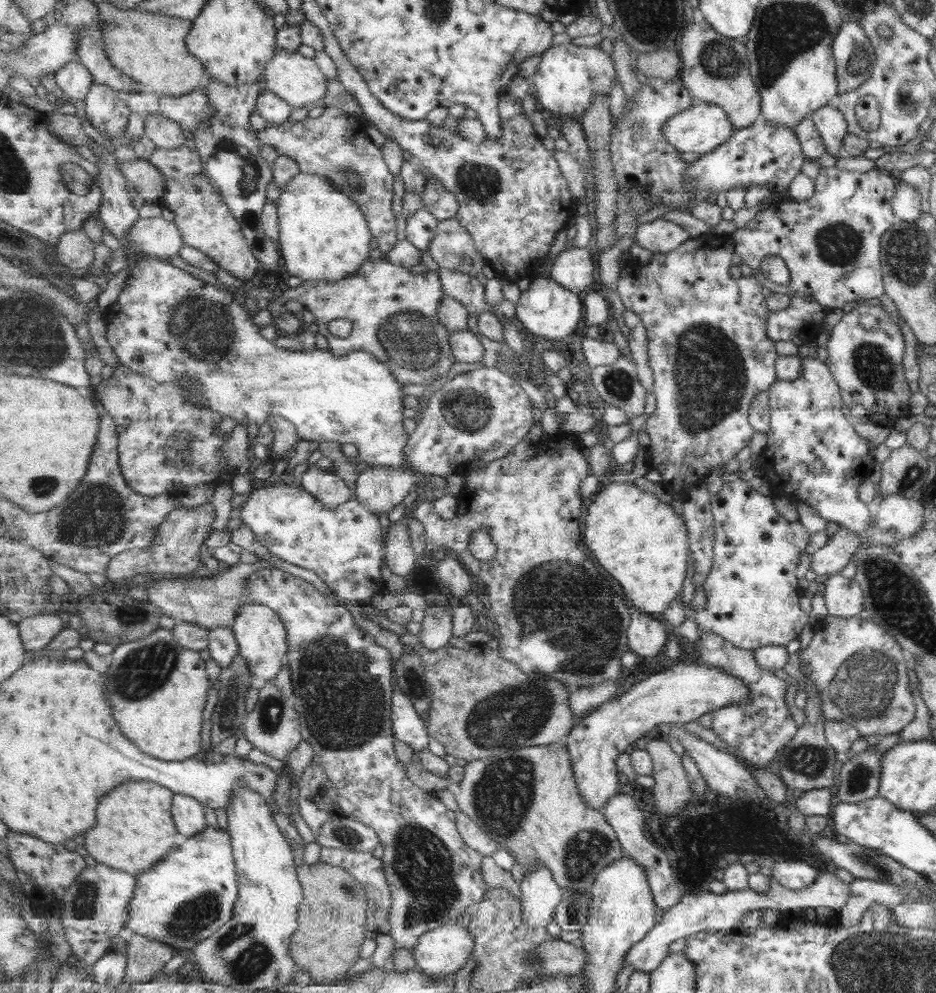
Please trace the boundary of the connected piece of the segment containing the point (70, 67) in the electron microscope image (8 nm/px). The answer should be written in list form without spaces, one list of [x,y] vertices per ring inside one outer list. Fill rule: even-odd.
[[[69,62],[56,72],[58,87],[65,97],[86,100],[93,86],[93,74],[81,62]]]

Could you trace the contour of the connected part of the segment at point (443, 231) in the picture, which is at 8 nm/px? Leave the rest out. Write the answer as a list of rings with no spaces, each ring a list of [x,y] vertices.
[[[457,217],[440,221],[428,253],[439,267],[460,270],[476,276],[485,270],[488,260],[477,247],[473,235]]]

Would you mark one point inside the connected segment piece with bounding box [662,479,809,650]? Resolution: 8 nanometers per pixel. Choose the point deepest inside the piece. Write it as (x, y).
(752, 593)

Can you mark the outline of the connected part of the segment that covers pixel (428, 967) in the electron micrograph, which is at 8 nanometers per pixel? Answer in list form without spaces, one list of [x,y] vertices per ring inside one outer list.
[[[451,923],[447,926],[435,930],[429,930],[420,938],[419,944],[416,946],[414,958],[418,963],[418,969],[423,970],[429,976],[447,976],[447,974],[455,974],[461,968],[467,966],[469,958],[474,956],[475,938],[466,928],[465,923]]]

